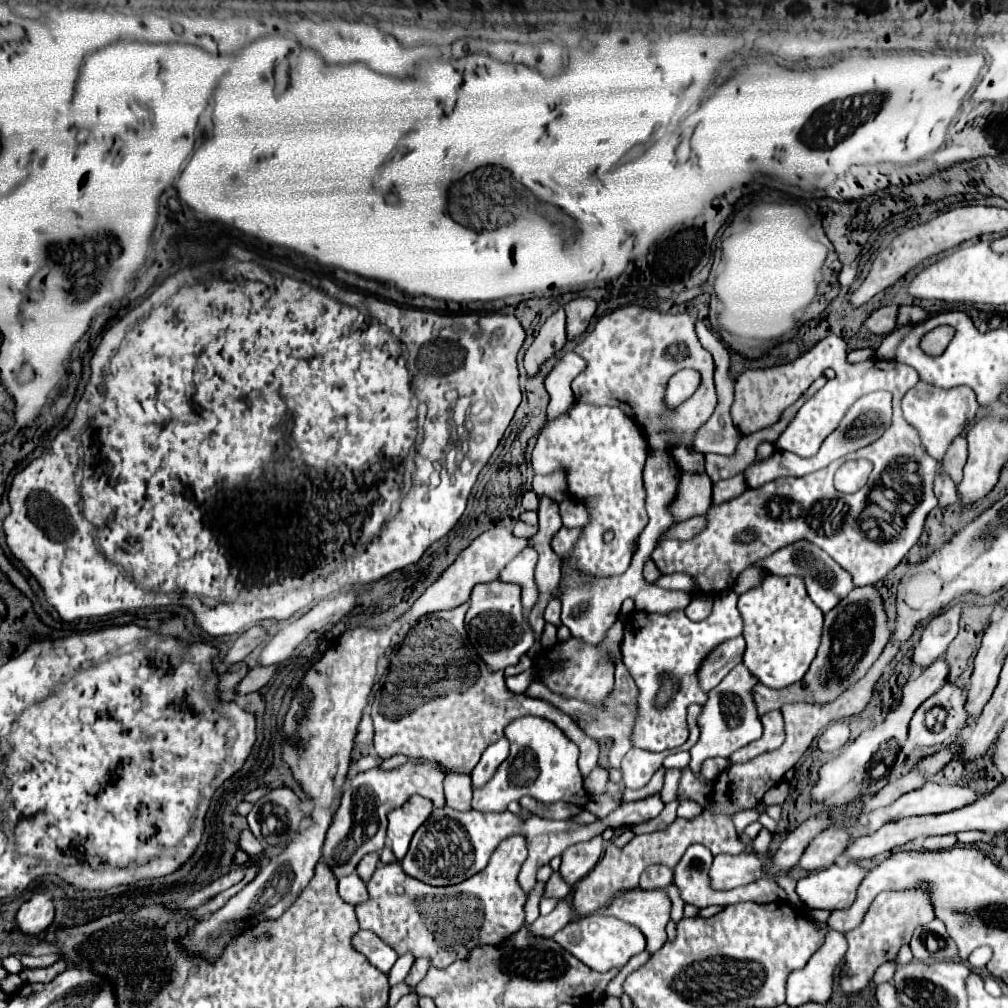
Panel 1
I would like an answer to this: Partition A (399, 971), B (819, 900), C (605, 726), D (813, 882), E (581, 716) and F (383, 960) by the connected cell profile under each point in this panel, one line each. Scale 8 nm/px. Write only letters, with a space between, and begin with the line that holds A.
A
B D
C E
F

